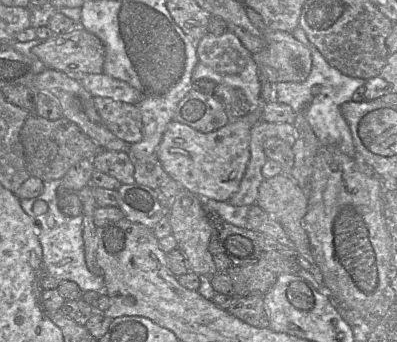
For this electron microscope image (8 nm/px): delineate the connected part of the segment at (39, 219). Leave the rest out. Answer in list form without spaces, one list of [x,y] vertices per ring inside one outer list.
[[[38,197],[31,199],[21,199],[19,201],[23,211],[27,211],[28,215],[35,219],[38,240],[42,247],[43,268],[57,280],[74,281],[83,292],[96,291],[104,292],[105,282],[103,277],[99,277],[91,273],[85,262],[84,241],[83,241],[83,214],[70,217],[62,213],[56,205],[49,205],[48,211],[42,215],[36,215],[32,206]]]

